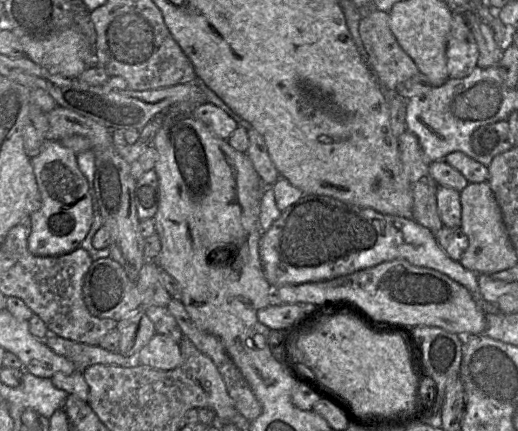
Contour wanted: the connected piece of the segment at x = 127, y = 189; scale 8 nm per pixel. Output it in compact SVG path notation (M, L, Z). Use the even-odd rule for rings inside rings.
M56 107L46 115L48 119L46 140L60 141L71 135L81 135L89 139L90 150L95 155L94 194L102 224L110 234L109 258L119 263L127 276L136 281L140 269L147 260L144 257L145 238L138 230L140 220L135 204L136 180L130 173L130 164L117 153L109 130L101 124L63 107Z

